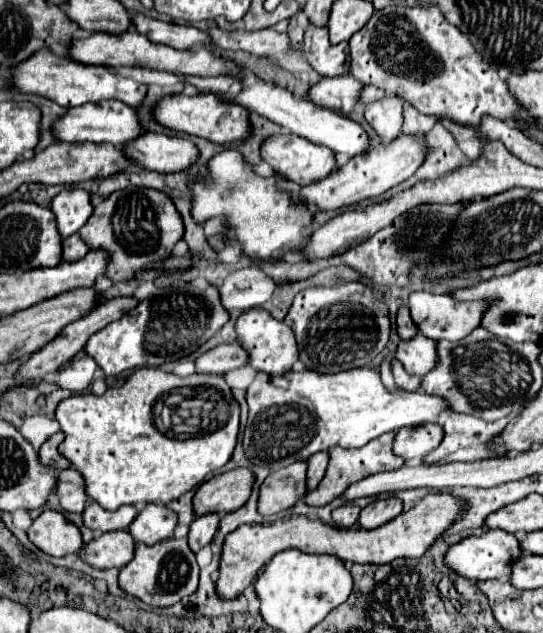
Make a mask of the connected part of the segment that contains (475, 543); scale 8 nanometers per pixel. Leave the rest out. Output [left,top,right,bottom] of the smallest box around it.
[445,529,521,581]

